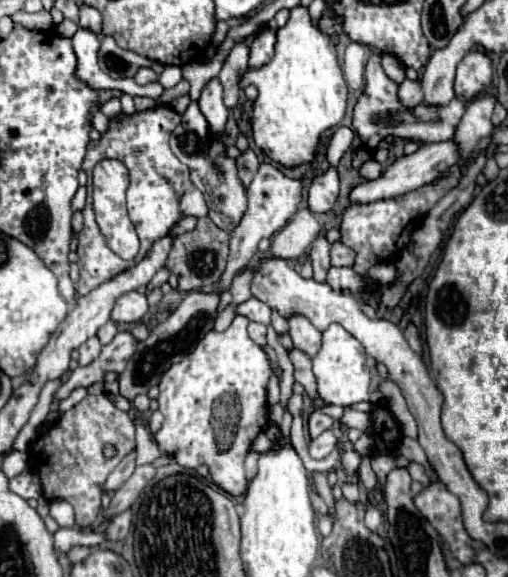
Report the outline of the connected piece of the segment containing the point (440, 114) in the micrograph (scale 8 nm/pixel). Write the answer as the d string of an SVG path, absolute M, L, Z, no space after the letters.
M378 53L370 55L366 65L366 87L354 107L354 121L352 121L352 129L362 137L368 149L376 149L376 145L388 135L414 139L420 143L438 143L454 137L456 125L460 123L466 111L466 105L460 99L452 99L446 107L430 107L426 103L420 103L414 109L408 109L400 105L396 91L398 91L398 85L392 79L388 79L380 67L380 55Z

